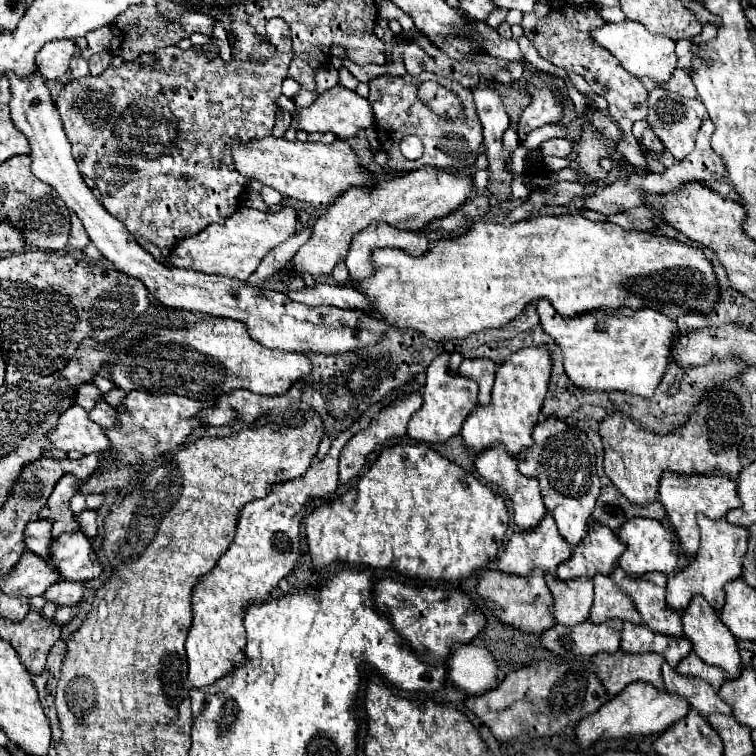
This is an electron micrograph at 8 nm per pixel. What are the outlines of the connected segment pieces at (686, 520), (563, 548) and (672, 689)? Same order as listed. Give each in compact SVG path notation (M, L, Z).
M664 472L660 478L660 496L658 500L664 504L668 522L678 534L682 552L686 556L686 562L690 564L698 552L698 540L700 532L696 526L696 512L704 512L710 520L720 520L728 510L742 506L742 502L736 496L736 482L726 476L682 476L676 472Z
M548 514L538 524L538 528L534 528L532 532L516 532L516 534L510 536L510 540L508 540L502 556L498 558L496 566L498 566L500 572L512 574L512 576L530 576L534 570L542 570L544 574L552 574L554 576L558 564L562 564L564 560L568 560L570 554L572 554L572 548L558 534L554 518Z
M666 662L662 664L662 680L664 680L666 692L682 696L690 704L690 708L694 708L700 716L710 716L716 712L730 714L730 706L724 700L720 700L718 694L704 680L682 676Z

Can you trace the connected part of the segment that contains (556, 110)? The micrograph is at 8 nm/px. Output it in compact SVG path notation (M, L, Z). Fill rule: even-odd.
M534 72L530 84L526 86L526 92L530 94L530 104L522 110L518 120L520 142L524 142L526 134L532 132L534 128L554 124L564 118L564 104L562 100L556 98L546 74Z

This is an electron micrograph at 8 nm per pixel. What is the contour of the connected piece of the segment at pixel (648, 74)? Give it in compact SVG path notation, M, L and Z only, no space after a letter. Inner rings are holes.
M634 20L624 22L606 22L604 26L590 32L590 36L634 76L654 80L654 82L666 82L670 80L674 68L676 68L676 54L674 54L674 40L652 36L642 24Z

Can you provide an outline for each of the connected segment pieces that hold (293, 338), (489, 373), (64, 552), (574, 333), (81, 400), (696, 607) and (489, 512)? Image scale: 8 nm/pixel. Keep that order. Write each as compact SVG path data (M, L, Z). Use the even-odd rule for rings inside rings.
M38 74L34 80L14 80L10 76L10 118L16 128L22 130L30 140L30 156L32 156L32 172L42 182L50 184L58 196L64 200L68 210L72 210L84 224L88 236L102 252L106 260L110 260L116 270L138 278L146 284L148 292L168 308L182 308L192 312L204 312L220 318L240 320L248 326L248 332L254 340L264 344L266 348L278 348L284 352L320 352L320 354L346 354L356 348L372 348L388 328L386 320L378 320L368 316L362 310L340 310L340 308L310 308L306 304L290 300L286 294L266 288L266 286L250 286L246 282L230 280L216 274L202 274L196 270L168 268L152 258L128 232L124 222L110 212L106 212L104 204L92 194L86 186L80 170L76 168L76 160L70 152L70 142L62 128L56 106L52 104L50 90L44 84L44 78Z
M476 358L476 360L464 360L460 364L460 376L474 380L480 386L480 402L478 406L490 404L490 392L494 384L496 364L488 358Z
M80 530L64 532L60 538L52 542L50 560L56 568L60 568L60 578L86 582L98 578L102 574L102 566L96 560L92 540L86 538Z
M548 300L536 304L542 330L560 346L564 370L578 388L604 392L630 392L650 398L660 384L670 362L672 338L678 332L676 320L666 320L658 312L630 312L628 308L586 312L579 316L560 316Z
M84 384L84 388L78 388L78 406L86 408L88 412L96 406L98 400L102 400L104 394L94 384Z
M694 596L694 600L690 602L690 608L686 608L686 612L682 614L682 624L684 624L684 636L692 642L692 650L706 664L722 668L726 672L726 678L730 678L730 680L740 676L742 662L740 662L736 640L734 640L732 632L722 624L720 616L716 612L710 612L710 604L706 604L706 600L702 600L700 596Z
M398 444L394 448L386 448L378 456L378 460L372 464L372 468L360 478L360 482L354 490L350 490L342 498L334 500L332 504L320 506L306 518L306 538L308 538L308 548L310 548L310 556L312 556L312 564L316 568L316 572L326 570L334 562L348 562L354 566L364 564L370 570L394 570L406 578L422 580L422 582L458 582L458 580L472 576L476 570L488 570L490 564L494 564L494 560L498 556L498 548L504 544L506 530L508 530L508 508L504 504L504 498L494 494L486 484L478 482L472 474L468 474L454 462L450 462L444 456L440 456L438 452L430 450L426 444Z

